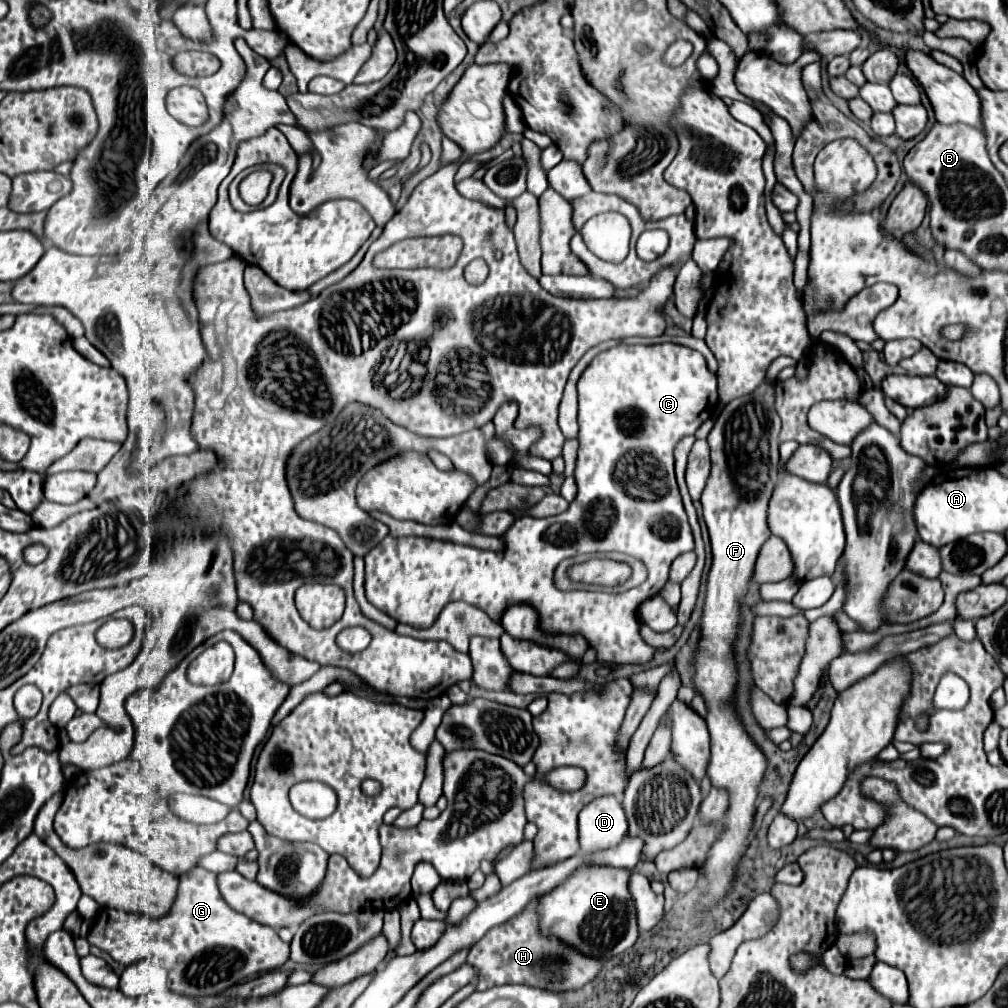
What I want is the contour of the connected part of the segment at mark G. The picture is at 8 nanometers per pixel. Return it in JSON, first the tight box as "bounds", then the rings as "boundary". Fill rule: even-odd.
{"bounds":[87,866,289,998],"boundary":[[[199,866],[191,868],[187,874],[179,878],[179,892],[167,916],[151,920],[149,916],[143,916],[143,914],[127,914],[123,910],[101,908],[93,918],[93,928],[87,940],[89,944],[105,950],[115,962],[123,966],[129,966],[140,960],[151,960],[153,964],[161,966],[167,972],[167,980],[159,988],[151,990],[153,994],[169,990],[169,992],[179,992],[193,998],[221,994],[233,984],[241,982],[243,978],[251,978],[259,972],[267,972],[283,966],[289,958],[289,944],[285,944],[273,928],[257,924],[255,920],[231,910],[229,904],[221,898],[221,892],[217,888],[217,874]]]}

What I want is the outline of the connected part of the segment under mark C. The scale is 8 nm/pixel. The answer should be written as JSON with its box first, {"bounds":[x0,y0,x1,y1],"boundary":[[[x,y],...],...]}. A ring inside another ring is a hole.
{"bounds":[365,342,717,664],"boundary":[[[669,342],[653,346],[619,344],[593,358],[593,362],[577,382],[577,392],[579,456],[575,466],[575,480],[579,492],[569,504],[567,512],[551,518],[517,518],[511,530],[505,532],[503,554],[417,536],[385,536],[383,542],[365,556],[365,590],[367,600],[373,606],[383,610],[397,622],[425,628],[435,622],[441,608],[451,600],[465,600],[487,612],[497,622],[507,606],[527,602],[537,608],[543,630],[583,634],[589,640],[589,646],[597,650],[597,660],[611,664],[645,664],[651,660],[655,650],[641,642],[640,624],[636,617],[637,606],[661,590],[661,586],[669,578],[673,560],[679,554],[693,550],[693,534],[673,472],[673,448],[681,438],[693,436],[697,428],[711,416],[711,410],[717,404],[717,378],[707,368],[705,358],[691,348]],[[593,552],[629,554],[645,564],[649,576],[639,588],[631,588],[621,594],[559,590],[555,586],[555,568],[559,566],[559,562],[577,554]]]}

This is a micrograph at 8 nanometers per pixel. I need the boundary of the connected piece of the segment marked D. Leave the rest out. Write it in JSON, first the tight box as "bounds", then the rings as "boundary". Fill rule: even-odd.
{"bounds":[579,796,627,852],"boundary":[[[601,796],[579,812],[581,852],[597,852],[615,846],[627,834],[625,808],[615,796]]]}

